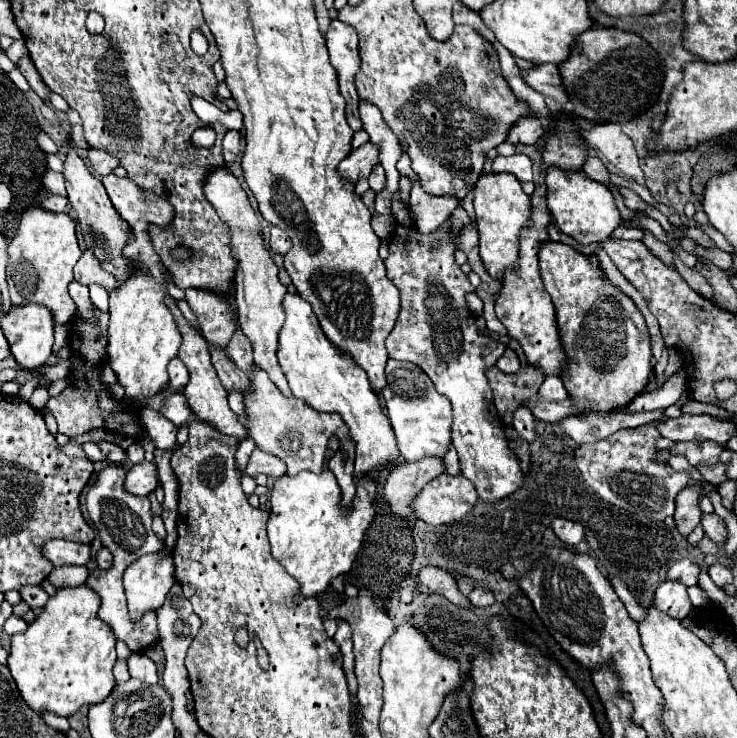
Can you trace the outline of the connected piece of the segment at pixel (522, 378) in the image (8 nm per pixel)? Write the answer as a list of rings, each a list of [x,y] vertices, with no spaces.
[[[533,366],[521,368],[515,374],[505,374],[499,368],[493,368],[487,370],[487,378],[493,390],[493,404],[507,426],[513,424],[513,412],[525,402],[525,398],[535,396],[545,380],[541,370]]]

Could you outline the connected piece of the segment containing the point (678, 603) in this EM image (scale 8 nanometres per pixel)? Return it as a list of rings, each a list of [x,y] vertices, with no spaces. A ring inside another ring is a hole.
[[[661,582],[655,590],[653,606],[679,620],[687,618],[693,608],[687,596],[687,588],[681,582]]]

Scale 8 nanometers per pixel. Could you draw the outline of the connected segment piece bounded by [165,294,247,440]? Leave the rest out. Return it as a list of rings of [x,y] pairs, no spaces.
[[[167,294],[167,298],[165,298],[165,304],[169,306],[171,314],[175,316],[177,328],[179,328],[179,332],[181,332],[181,336],[183,336],[183,342],[181,342],[181,348],[179,348],[177,358],[187,366],[189,376],[191,376],[189,384],[187,384],[185,390],[183,390],[183,394],[185,394],[185,398],[187,398],[191,410],[195,412],[197,418],[203,418],[203,420],[211,422],[211,424],[213,424],[217,430],[221,430],[223,434],[229,434],[229,436],[235,436],[235,438],[243,440],[243,438],[247,436],[247,432],[245,432],[245,428],[239,424],[237,416],[231,412],[231,408],[229,408],[229,404],[227,404],[227,392],[225,392],[225,388],[221,386],[221,380],[219,380],[219,376],[217,376],[217,372],[215,372],[215,368],[213,368],[213,364],[211,364],[209,346],[207,346],[205,338],[187,322],[187,318],[181,314],[181,310],[177,308],[175,300],[173,300],[169,294]]]

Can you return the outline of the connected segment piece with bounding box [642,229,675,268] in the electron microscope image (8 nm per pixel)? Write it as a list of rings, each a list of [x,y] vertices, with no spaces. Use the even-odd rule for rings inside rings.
[[[642,229],[644,232],[643,236],[643,244],[653,252],[653,254],[657,254],[659,258],[663,258],[663,262],[667,262],[671,268],[675,268],[675,258],[673,258],[673,250],[665,244],[665,242],[661,242],[661,240],[657,240],[653,234],[649,230]]]

